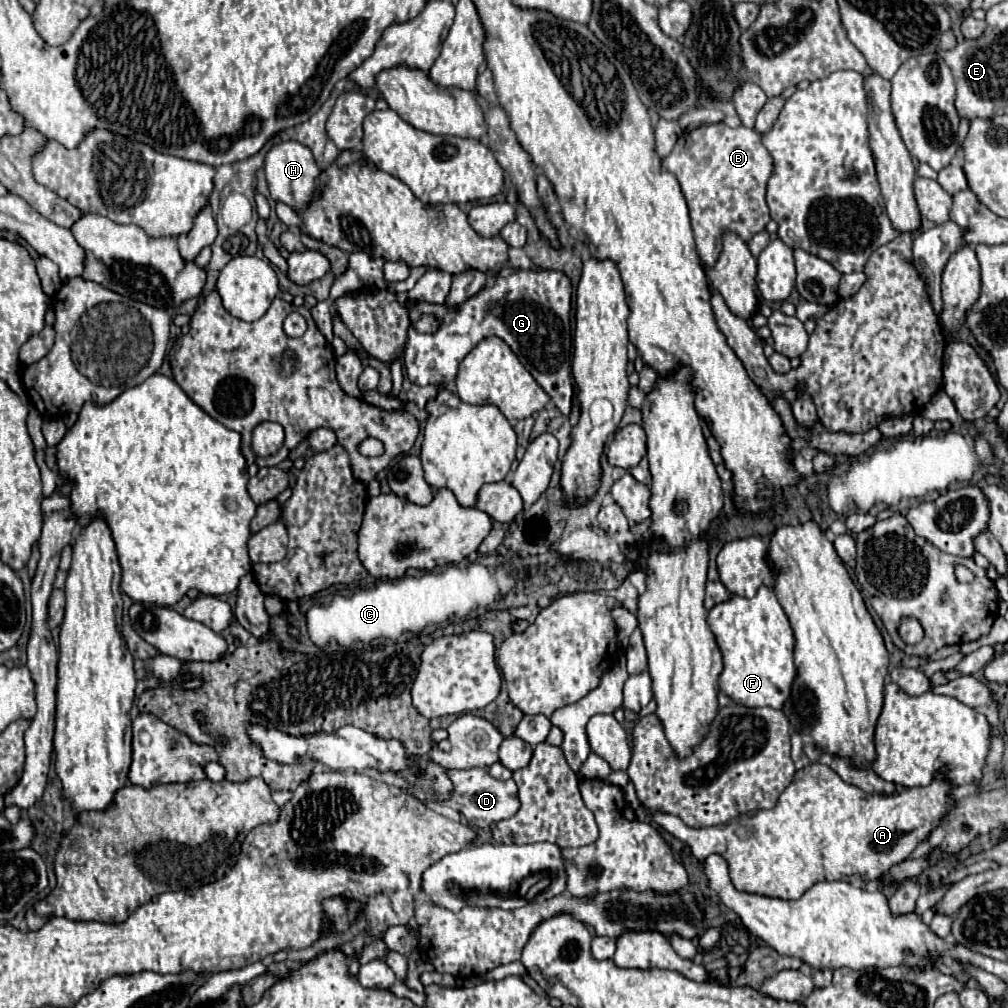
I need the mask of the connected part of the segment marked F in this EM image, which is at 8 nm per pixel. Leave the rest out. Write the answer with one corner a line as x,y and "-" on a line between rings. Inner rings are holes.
759,587
757,595
753,599
731,595
727,601
715,605
709,611
707,625
715,635
715,641
723,653
723,671
719,675
719,689
733,699
739,705
745,707
771,707
771,709
783,709
791,695
793,679
797,677
797,669
793,665
793,629
787,621
785,611
781,609
775,591
771,587

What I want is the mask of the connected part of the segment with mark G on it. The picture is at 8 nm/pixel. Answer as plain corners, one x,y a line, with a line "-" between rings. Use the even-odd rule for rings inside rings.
515,271
507,277
497,277
493,287
485,287
479,295
465,301
459,309
449,311
445,305
415,303
411,309
411,323
415,323
423,311
447,311
447,319
435,333
419,333
409,327
409,339
405,345
407,375
417,385
449,385
455,381
459,363
463,357
485,337
501,337
533,379
555,401
563,415
573,407
573,383
571,383
571,281
559,271

